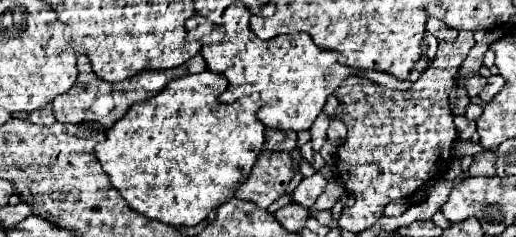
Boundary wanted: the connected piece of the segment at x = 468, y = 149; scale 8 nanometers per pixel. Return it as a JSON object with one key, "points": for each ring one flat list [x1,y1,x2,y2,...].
{"points":[[456,141,456,145,454,145,454,157,456,159,462,159,464,155,476,155,480,151,484,151,482,145,472,143,472,141]]}

